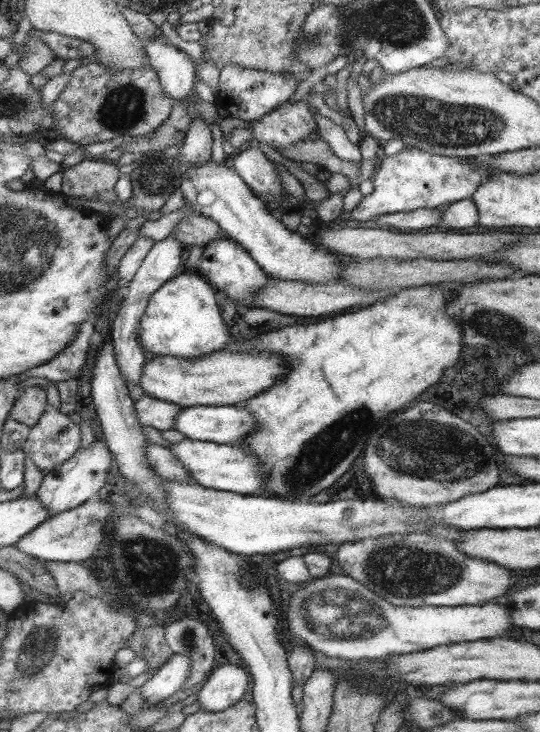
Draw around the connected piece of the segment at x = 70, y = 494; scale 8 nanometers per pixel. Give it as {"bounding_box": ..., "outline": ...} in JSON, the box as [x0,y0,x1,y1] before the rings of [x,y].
{"bounding_box":[35,438,111,515],"outline":[[[93,438],[93,442],[87,448],[78,449],[67,462],[45,475],[35,494],[51,515],[75,508],[87,499],[96,498],[99,488],[107,480],[105,475],[111,466],[110,462],[109,448],[105,446],[103,438]]]}

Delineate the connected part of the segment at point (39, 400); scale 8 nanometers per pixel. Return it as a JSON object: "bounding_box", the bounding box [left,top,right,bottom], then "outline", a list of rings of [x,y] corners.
{"bounding_box":[9,385,46,427],"outline":[[[36,385],[25,387],[17,397],[9,418],[32,427],[37,423],[46,406],[46,390]]]}

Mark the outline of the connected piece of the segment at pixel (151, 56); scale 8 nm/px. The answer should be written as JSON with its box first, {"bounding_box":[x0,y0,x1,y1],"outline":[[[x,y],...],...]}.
{"bounding_box":[143,37,195,102],"outline":[[[159,37],[143,43],[146,64],[159,78],[163,92],[173,101],[187,102],[193,96],[193,77],[195,74],[191,57],[173,45],[163,43]]]}

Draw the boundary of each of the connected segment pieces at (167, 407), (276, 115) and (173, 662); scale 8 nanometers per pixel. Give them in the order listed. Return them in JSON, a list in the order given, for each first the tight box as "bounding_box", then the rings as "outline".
[{"bounding_box":[134,394,181,431],"outline":[[[145,394],[141,395],[134,406],[141,424],[158,431],[173,429],[177,413],[181,412],[181,407]]]},{"bounding_box":[248,100,318,149],"outline":[[[303,100],[285,102],[273,112],[250,123],[248,129],[255,140],[277,149],[291,143],[318,138],[317,124]]]},{"bounding_box":[139,655,188,706],"outline":[[[174,655],[165,664],[155,670],[152,678],[139,689],[144,706],[154,706],[180,689],[188,676],[186,657]]]}]

